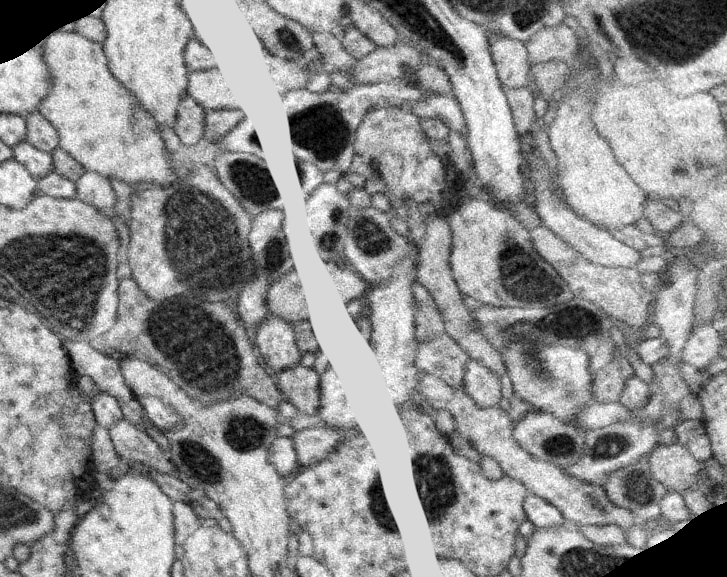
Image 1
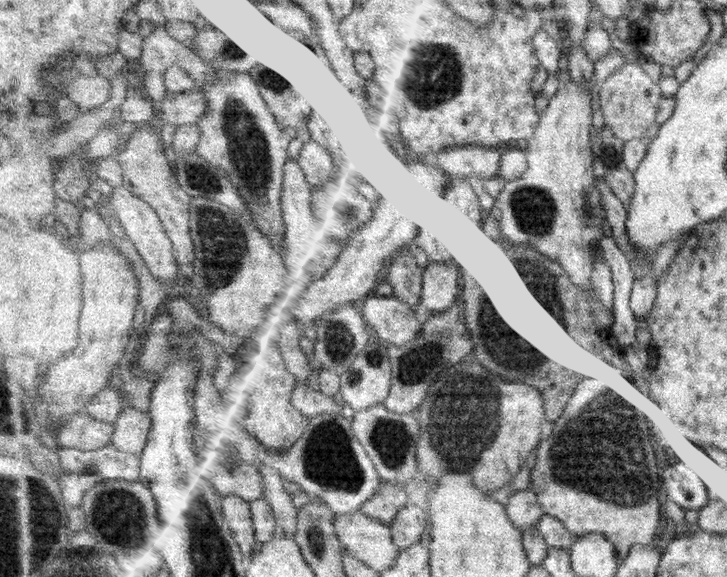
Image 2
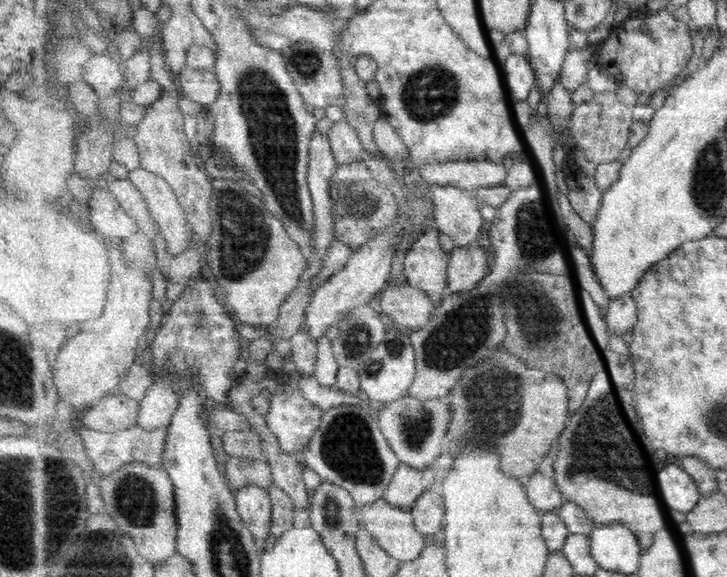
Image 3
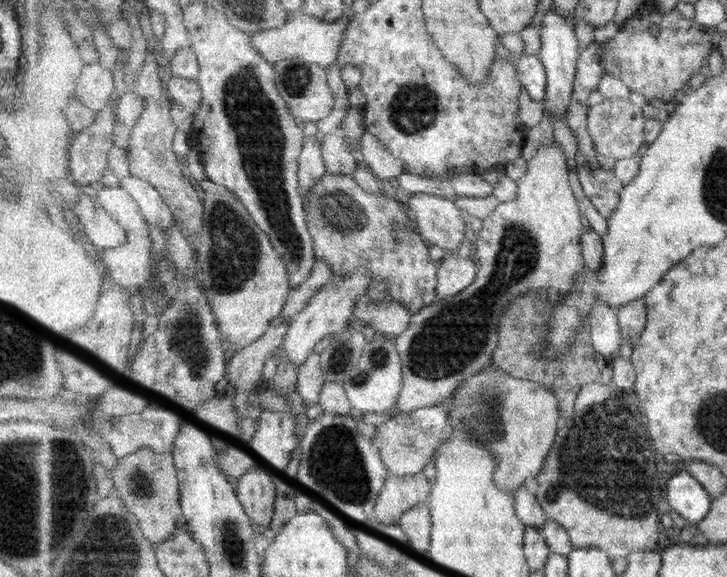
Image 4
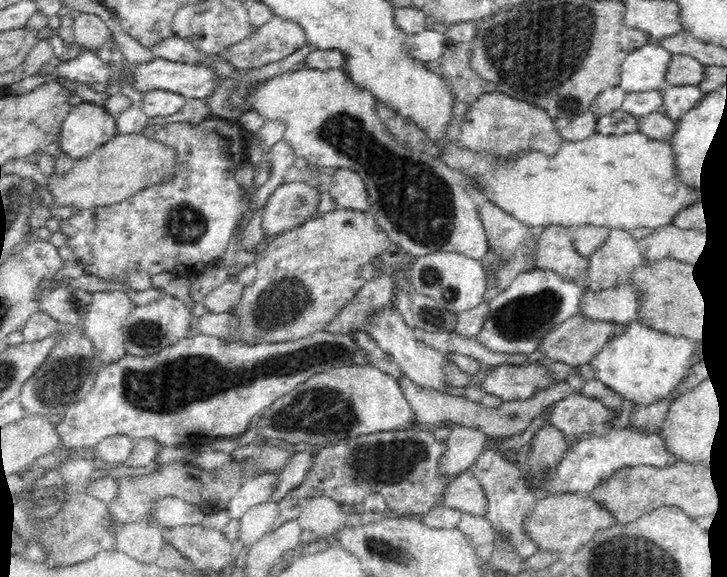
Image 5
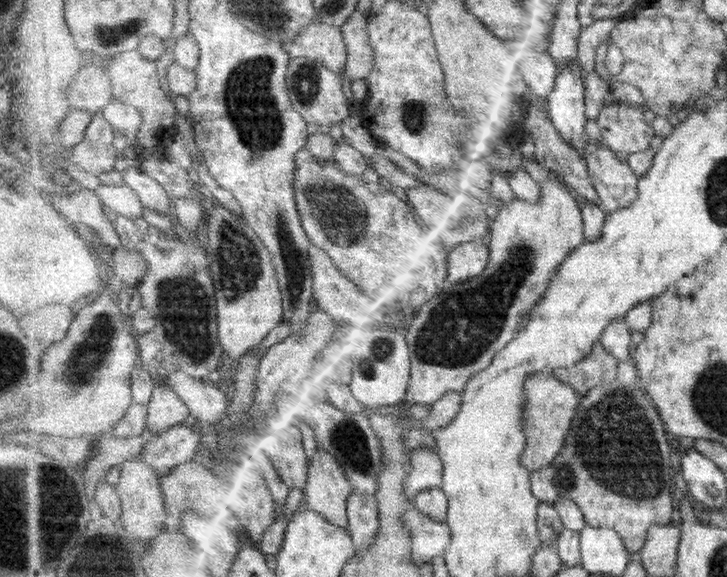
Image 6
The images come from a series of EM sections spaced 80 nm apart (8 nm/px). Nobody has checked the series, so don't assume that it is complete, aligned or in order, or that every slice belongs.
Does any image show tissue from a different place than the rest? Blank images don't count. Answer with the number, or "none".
none

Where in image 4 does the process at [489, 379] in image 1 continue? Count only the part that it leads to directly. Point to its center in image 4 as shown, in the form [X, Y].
[340, 159]

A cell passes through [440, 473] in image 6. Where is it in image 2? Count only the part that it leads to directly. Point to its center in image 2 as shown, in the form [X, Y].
[385, 507]

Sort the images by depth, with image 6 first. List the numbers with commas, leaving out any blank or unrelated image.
6, 5, 4, 3, 2, 1

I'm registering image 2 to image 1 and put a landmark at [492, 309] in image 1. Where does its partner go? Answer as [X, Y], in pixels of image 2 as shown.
[264, 226]

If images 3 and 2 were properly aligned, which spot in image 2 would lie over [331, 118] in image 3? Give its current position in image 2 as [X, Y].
[307, 139]

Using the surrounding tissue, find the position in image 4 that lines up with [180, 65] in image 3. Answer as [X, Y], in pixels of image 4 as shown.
[169, 76]

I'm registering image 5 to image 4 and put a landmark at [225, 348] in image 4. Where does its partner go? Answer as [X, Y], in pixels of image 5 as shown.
[406, 425]

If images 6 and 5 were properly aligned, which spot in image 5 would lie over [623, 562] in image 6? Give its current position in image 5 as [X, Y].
[658, 49]

